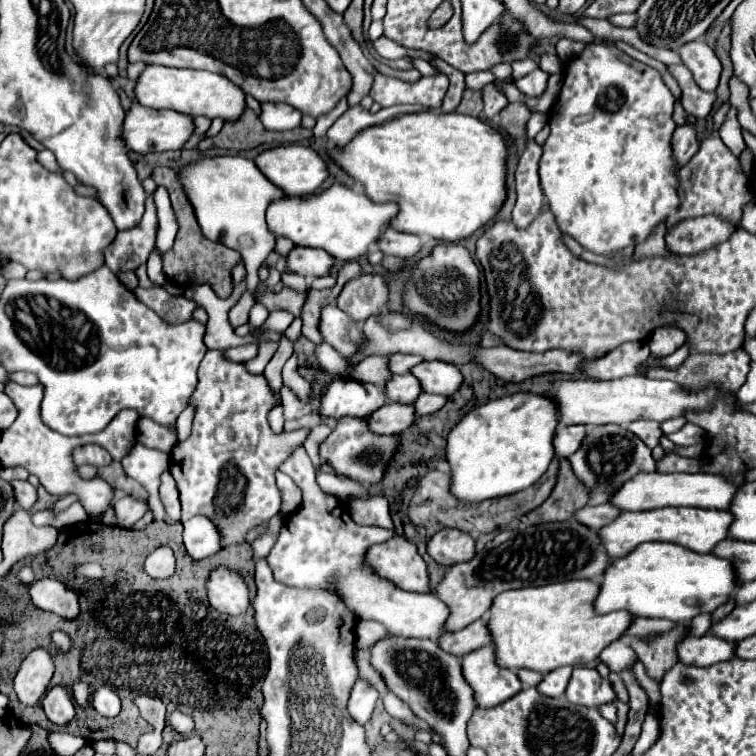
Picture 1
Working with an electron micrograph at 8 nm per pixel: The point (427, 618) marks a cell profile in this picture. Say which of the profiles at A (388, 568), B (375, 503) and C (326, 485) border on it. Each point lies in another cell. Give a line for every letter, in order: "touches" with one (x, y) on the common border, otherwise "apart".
A: touches (385, 577)
B: touches (364, 524)
C: touches (332, 495)

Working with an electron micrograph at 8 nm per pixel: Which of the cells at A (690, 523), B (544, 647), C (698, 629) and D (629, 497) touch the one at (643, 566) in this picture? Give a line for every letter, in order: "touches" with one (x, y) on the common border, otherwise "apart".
A: touches (662, 541)
B: touches (608, 612)
C: touches (699, 614)
D: apart

